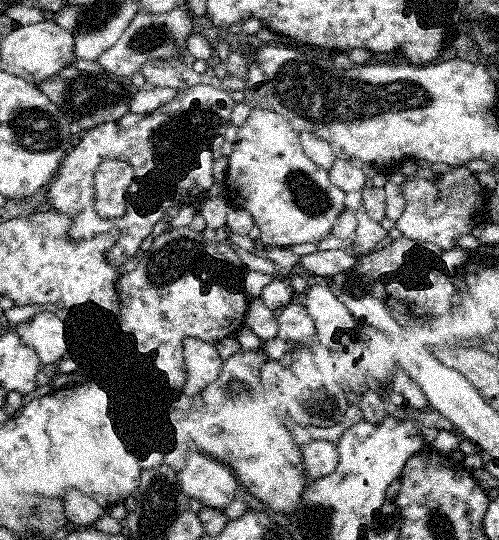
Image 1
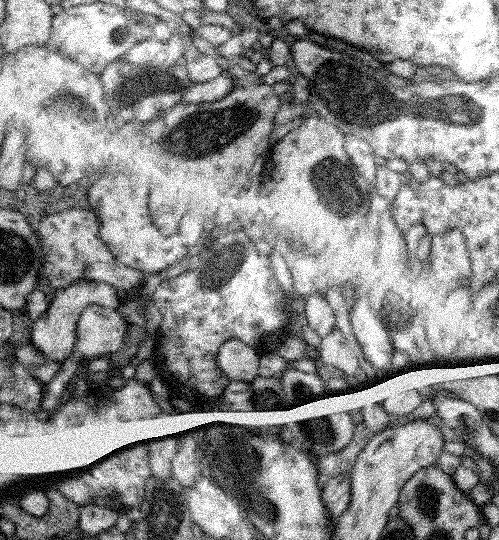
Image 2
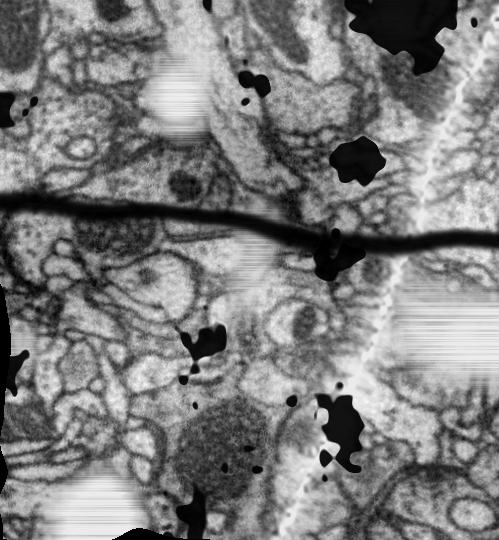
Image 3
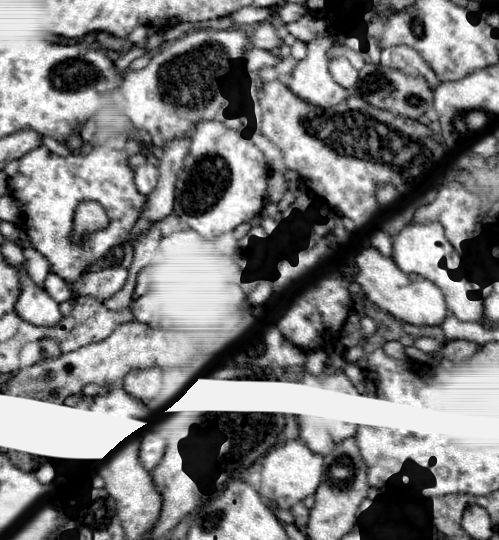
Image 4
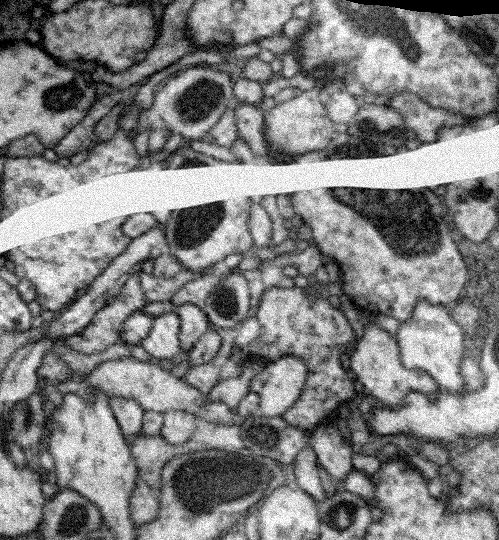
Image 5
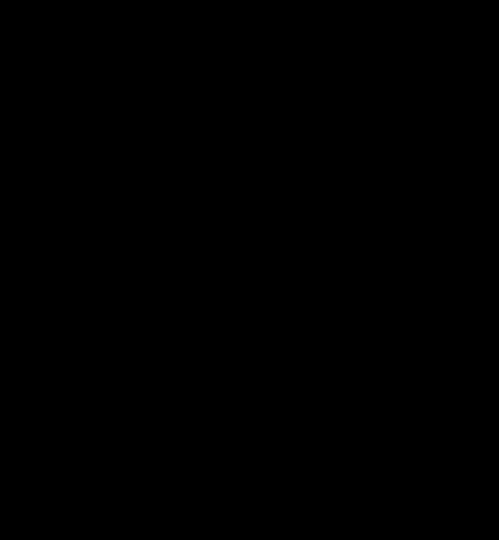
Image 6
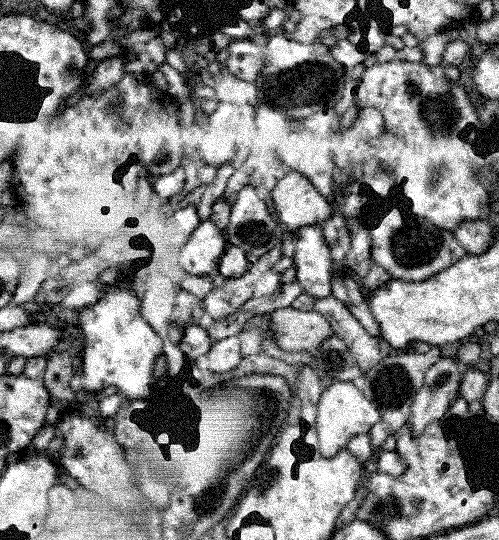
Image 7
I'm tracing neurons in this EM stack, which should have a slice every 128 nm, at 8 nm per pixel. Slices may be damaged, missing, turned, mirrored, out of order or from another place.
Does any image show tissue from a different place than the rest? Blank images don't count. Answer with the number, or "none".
3

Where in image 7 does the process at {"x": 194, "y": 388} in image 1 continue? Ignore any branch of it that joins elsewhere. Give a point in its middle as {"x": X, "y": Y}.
{"x": 312, "y": 263}

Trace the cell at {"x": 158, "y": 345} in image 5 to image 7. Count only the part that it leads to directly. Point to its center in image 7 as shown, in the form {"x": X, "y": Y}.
{"x": 200, "y": 256}

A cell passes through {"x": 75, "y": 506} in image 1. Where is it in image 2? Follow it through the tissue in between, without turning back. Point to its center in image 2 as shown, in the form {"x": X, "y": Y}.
{"x": 94, "y": 519}

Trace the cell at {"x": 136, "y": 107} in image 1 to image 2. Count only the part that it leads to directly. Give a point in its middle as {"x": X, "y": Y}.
{"x": 210, "y": 93}

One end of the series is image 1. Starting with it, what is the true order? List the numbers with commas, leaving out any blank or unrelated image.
1, 2, 4, 5, 7

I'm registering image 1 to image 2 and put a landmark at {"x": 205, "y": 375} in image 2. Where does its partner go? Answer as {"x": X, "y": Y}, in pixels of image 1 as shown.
{"x": 168, "y": 365}

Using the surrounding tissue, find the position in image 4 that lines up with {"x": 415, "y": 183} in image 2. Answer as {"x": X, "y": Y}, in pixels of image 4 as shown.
{"x": 122, "y": 166}

